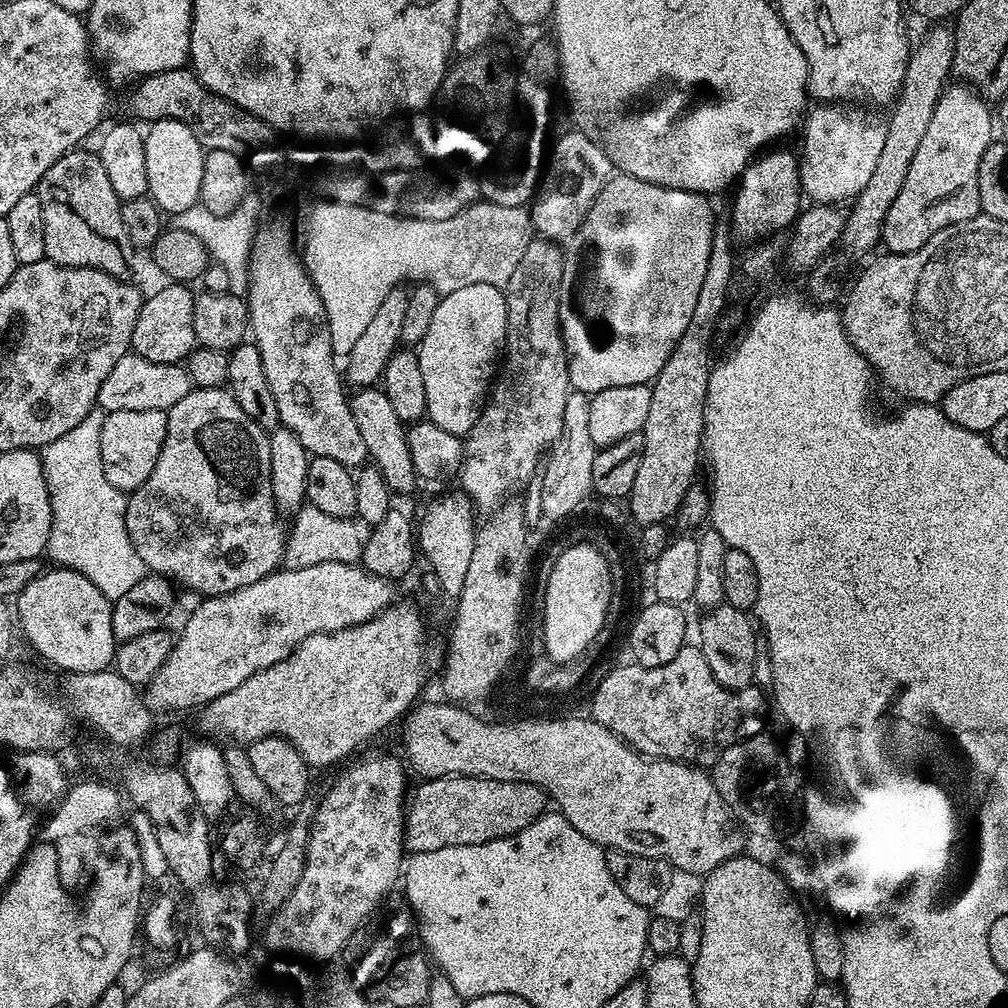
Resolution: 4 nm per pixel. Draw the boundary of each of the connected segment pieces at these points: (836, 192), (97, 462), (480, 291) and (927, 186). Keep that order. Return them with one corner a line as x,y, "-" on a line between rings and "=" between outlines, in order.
828,102
813,107
802,124
804,132
804,153
799,153
800,186
805,197
812,204
843,205
856,197
870,182
874,165
882,154
884,128
863,124
856,116
843,112
843,107
=
93,410
62,438
39,449
52,507
52,525
46,549
53,565
69,568
94,582
106,598
115,601
129,593
146,575
142,558
126,534
128,496
119,492
102,470
102,422
105,413
=
479,284
440,296
430,330
418,345
426,385
427,419
464,438
490,396
498,361
508,343
508,307
501,289
=
952,82
945,87
938,106
934,106
930,127
910,161
906,182
902,182
898,198
894,198
894,206
886,210
882,244
889,253
918,250
938,230
981,215
978,166
982,154
994,143
994,112
988,108
991,108
989,101
963,82

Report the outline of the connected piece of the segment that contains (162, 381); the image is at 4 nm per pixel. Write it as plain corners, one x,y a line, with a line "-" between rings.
129,354
118,358
114,370
110,370
106,382
102,382
102,390
98,390
96,402
105,413
118,410
167,412
174,406
174,402
182,402
182,398
186,398
186,394
190,394
193,387
190,374
183,363
150,362
141,356

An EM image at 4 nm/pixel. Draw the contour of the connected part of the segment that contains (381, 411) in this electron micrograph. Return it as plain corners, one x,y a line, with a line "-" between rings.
373,386
353,391
350,396
352,413
358,422
358,434
362,434
362,442
366,442
371,463
384,476
385,482
393,493
412,492
418,485
418,477
414,462
410,458
408,433
403,420
394,414
394,406
383,387

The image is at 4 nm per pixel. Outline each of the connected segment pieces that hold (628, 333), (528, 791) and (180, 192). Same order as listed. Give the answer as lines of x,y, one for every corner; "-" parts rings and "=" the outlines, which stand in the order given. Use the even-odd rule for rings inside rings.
623,174
613,175
610,182
598,194
590,214
584,219
584,227
578,233
578,240
584,244
592,244
588,252
588,269
581,276
576,276
580,268
580,256
569,251
564,262
564,283
566,288
566,306
560,309
560,333
564,335
564,348
568,352
568,383
577,392
594,393
610,390
610,386
651,385
656,376
666,365
666,360
674,352
679,339
685,333
686,326
693,317
694,306
697,305
698,292
702,287
702,278
706,275
706,266
710,259
710,246
714,211
708,205
709,197
698,192
687,192
677,188
663,188
657,184
644,182
642,178
634,178
=
439,776
436,780
424,780
416,788
416,793
411,793
410,799
406,804
404,814
404,847
409,853
429,852
430,850
442,850
446,846
470,846
471,844
481,844
490,842
498,838
506,838
518,834
526,826
530,826
538,817
544,815
546,811
546,797
544,791
538,786
527,784
526,782
502,782
501,780
487,780
481,776
=
153,120
147,125
144,145
146,146
148,196
159,206
161,213
175,214
182,210
190,210
199,204
206,149
198,142
198,138
194,138
194,130
190,130
190,126
182,126
182,122
177,120

